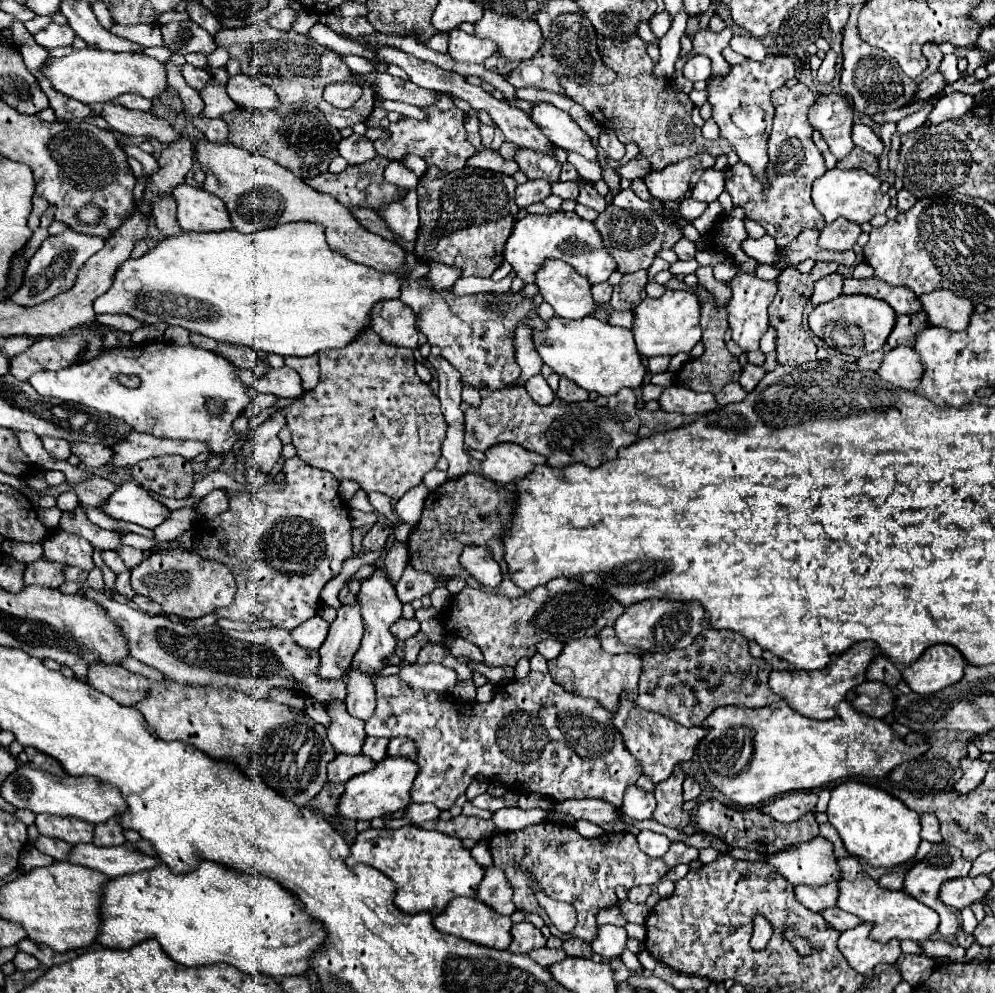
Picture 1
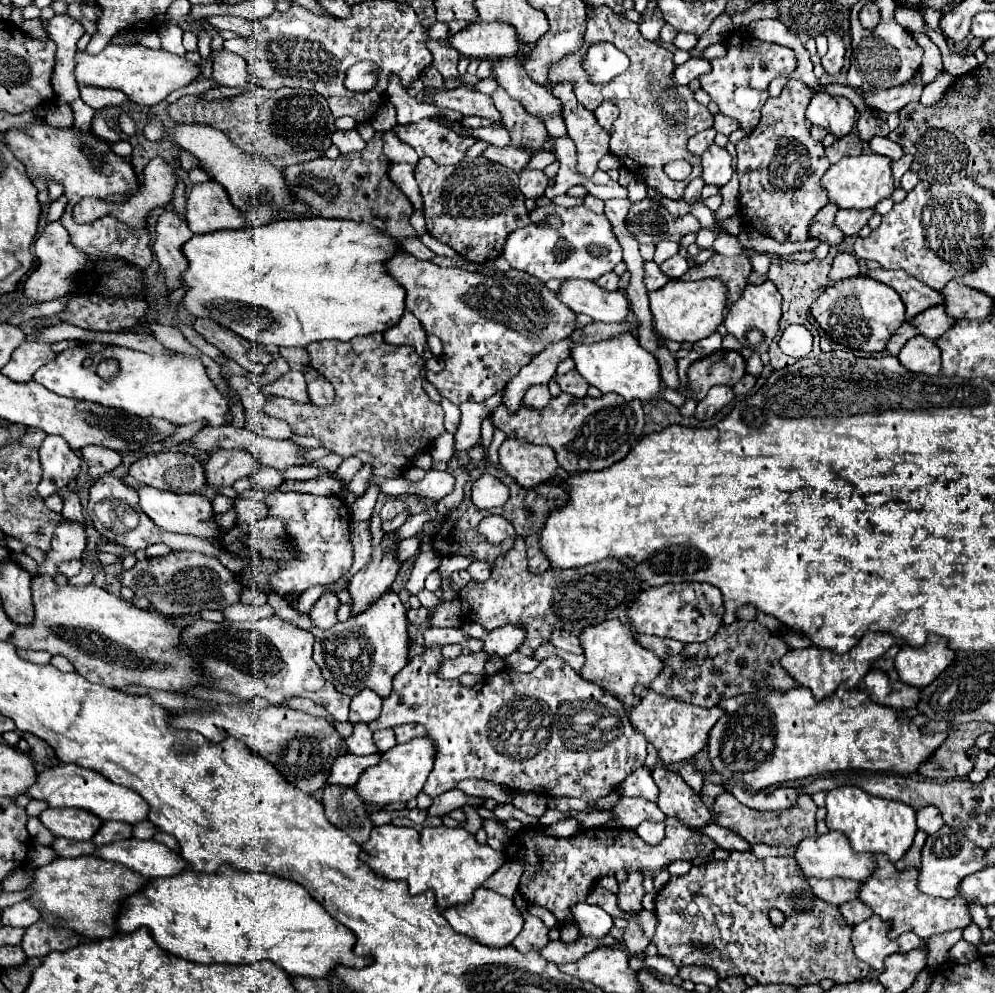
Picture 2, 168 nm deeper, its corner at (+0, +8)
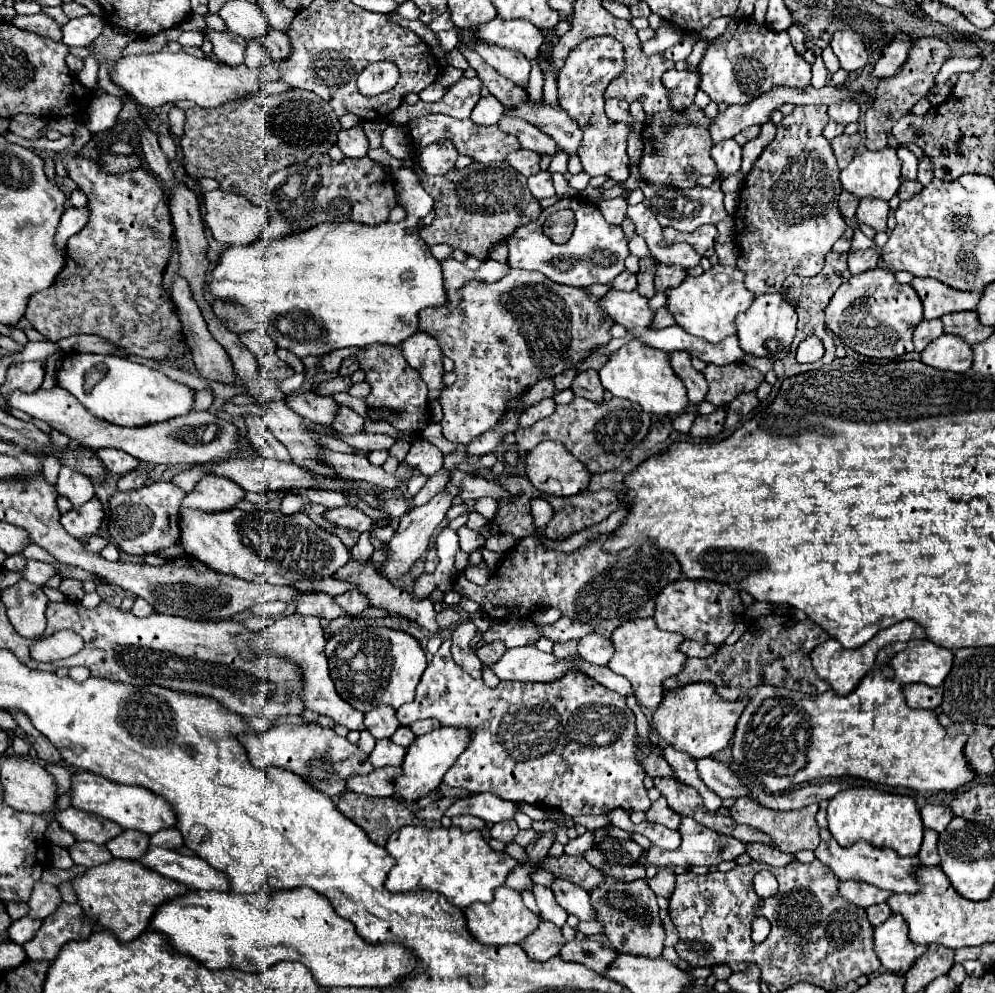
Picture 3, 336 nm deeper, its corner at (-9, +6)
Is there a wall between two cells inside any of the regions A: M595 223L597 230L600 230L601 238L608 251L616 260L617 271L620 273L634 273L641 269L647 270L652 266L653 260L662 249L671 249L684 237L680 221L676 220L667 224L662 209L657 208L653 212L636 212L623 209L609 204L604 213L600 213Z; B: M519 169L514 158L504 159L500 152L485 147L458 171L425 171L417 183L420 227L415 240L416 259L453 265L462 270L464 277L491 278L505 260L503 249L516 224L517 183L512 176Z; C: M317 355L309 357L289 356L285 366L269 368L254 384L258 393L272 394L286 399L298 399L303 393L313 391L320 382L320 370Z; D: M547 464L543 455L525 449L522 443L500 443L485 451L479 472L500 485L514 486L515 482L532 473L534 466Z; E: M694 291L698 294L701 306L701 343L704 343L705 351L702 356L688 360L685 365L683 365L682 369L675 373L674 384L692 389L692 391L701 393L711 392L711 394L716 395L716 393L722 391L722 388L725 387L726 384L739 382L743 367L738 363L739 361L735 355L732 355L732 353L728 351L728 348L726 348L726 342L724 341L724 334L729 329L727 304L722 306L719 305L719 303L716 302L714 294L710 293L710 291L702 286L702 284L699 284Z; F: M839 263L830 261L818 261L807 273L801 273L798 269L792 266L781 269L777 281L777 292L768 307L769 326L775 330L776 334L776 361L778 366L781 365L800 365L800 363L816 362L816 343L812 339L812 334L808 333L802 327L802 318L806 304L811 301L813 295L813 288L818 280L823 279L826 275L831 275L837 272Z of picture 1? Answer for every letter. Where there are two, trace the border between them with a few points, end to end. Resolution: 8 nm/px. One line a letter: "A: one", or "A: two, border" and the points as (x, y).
A: one
B: two, border (467, 166), (502, 172), (511, 176)
C: two, border (285, 366), (289, 366), (299, 376), (304, 392)
D: one
E: one
F: one

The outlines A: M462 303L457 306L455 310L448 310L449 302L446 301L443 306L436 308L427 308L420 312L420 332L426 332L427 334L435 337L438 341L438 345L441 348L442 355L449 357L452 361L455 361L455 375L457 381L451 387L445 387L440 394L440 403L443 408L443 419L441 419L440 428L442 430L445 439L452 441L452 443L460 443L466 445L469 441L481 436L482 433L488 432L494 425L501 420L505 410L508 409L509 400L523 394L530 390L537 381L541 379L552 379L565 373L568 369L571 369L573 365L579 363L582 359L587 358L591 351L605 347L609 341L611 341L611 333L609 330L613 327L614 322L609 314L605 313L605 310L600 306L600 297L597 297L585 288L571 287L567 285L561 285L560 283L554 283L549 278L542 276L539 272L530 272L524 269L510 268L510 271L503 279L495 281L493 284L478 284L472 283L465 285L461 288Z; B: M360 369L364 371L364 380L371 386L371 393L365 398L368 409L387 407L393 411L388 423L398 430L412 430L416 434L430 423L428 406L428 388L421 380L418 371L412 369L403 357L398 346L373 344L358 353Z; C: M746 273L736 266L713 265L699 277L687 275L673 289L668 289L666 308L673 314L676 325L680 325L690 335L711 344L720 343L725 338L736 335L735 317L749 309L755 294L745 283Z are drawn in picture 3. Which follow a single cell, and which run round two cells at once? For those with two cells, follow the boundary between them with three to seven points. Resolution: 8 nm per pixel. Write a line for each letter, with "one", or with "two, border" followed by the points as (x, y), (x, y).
A: one
B: one
C: one

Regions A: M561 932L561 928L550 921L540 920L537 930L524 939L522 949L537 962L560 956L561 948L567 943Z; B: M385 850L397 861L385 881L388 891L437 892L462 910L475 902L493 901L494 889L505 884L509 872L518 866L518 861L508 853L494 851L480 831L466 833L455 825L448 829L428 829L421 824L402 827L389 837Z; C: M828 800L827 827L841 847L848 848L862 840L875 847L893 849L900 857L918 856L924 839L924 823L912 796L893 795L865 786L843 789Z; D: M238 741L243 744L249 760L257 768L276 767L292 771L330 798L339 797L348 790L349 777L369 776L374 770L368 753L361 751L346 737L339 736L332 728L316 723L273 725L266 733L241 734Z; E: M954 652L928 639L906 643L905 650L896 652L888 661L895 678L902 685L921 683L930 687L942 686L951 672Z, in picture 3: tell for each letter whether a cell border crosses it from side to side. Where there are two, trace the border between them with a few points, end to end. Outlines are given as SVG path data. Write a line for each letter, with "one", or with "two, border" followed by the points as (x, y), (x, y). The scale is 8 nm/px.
A: one
B: one
C: one
D: one
E: one

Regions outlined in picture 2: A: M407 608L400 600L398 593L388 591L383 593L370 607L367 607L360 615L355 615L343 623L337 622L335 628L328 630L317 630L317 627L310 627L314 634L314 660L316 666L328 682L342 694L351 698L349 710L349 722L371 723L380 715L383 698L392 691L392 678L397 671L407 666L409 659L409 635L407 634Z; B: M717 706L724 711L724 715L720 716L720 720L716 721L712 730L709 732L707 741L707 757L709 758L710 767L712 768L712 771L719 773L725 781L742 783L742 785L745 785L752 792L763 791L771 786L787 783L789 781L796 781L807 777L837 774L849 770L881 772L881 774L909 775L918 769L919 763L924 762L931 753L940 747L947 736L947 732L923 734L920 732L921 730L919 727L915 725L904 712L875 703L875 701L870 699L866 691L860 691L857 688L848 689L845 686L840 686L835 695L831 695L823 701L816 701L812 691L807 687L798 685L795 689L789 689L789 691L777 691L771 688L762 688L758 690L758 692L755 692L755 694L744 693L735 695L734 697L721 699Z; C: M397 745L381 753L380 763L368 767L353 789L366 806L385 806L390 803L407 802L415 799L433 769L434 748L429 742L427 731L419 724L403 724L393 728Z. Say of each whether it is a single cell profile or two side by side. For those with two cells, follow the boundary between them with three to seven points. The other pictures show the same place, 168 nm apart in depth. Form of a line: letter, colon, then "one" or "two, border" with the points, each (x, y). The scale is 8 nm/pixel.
A: two, border (351, 698), (357, 691), (367, 687), (371, 688), (382, 698)
B: one
C: two, border (426, 736), (420, 736), (397, 744)

